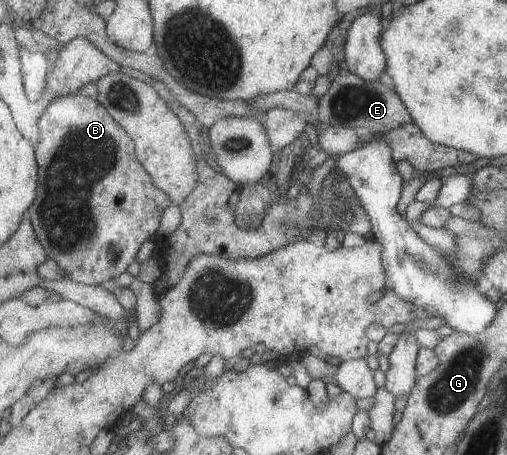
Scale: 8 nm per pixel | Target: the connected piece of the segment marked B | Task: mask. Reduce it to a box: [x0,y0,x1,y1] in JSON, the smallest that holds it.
[27,94,173,286]

